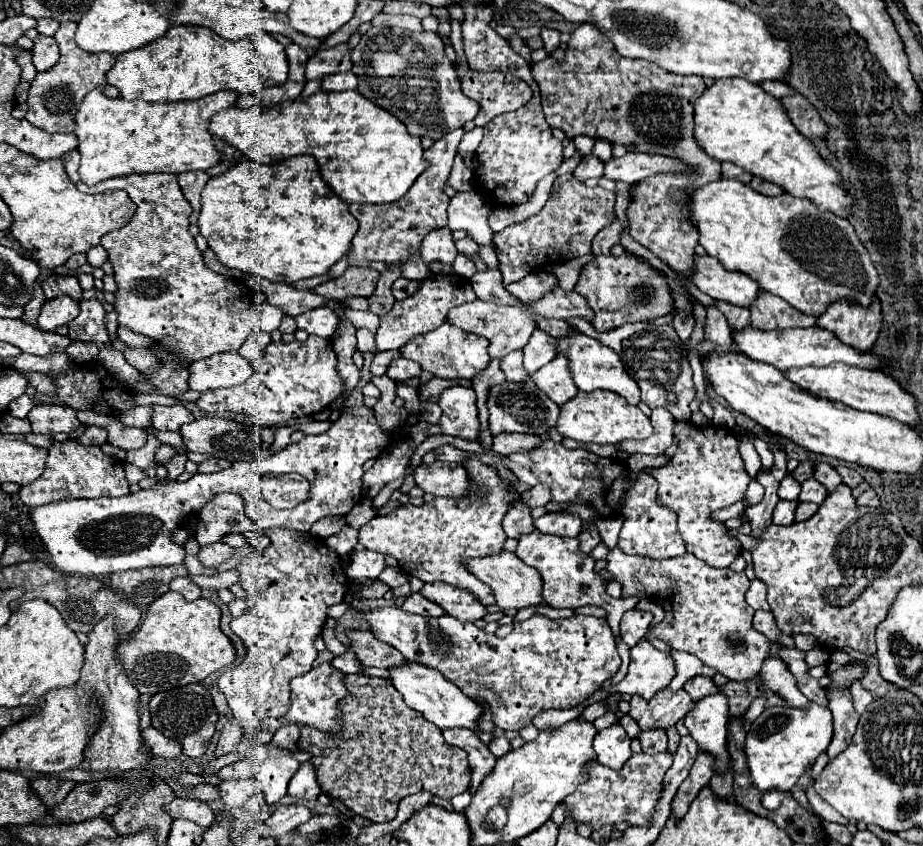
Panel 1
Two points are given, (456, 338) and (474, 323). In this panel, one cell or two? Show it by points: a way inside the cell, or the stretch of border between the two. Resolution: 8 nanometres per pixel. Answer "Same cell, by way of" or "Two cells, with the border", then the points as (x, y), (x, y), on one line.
Two cells, with the border (449, 323), (463, 329), (467, 333), (480, 335), (488, 339), (488, 352), (493, 362)

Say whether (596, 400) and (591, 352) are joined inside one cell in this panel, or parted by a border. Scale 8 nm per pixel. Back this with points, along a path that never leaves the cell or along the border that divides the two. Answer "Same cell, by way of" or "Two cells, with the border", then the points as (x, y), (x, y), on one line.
Two cells, with the border (579, 391), (614, 391), (615, 393), (618, 393), (619, 395), (625, 397), (625, 399), (631, 405), (638, 405)

